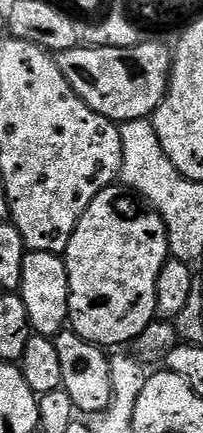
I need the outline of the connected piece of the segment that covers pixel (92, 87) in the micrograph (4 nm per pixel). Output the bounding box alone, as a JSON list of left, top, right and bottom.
[55,41,173,121]

